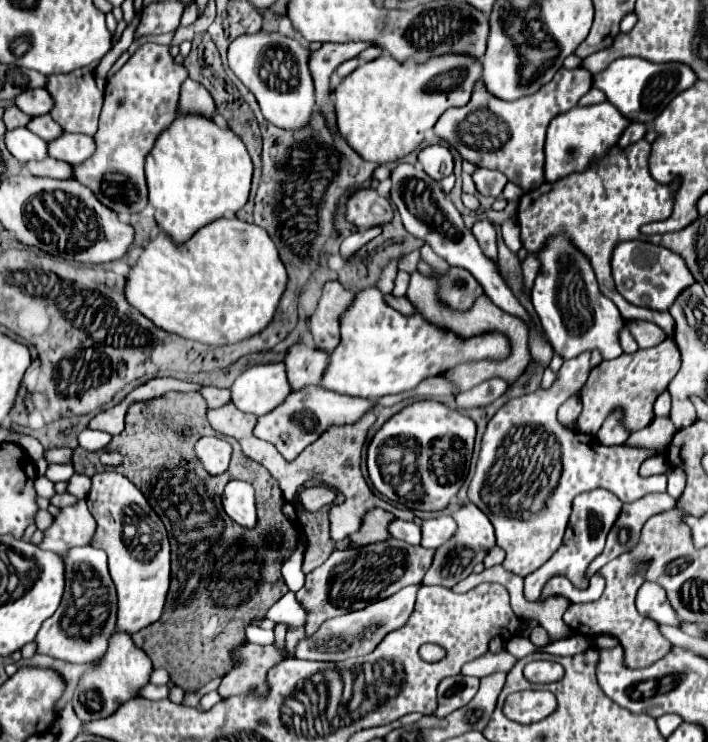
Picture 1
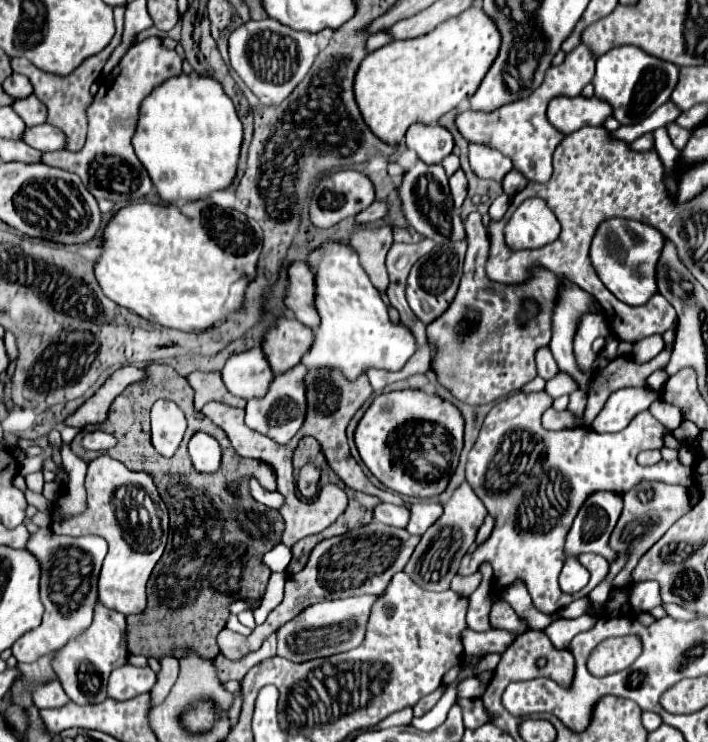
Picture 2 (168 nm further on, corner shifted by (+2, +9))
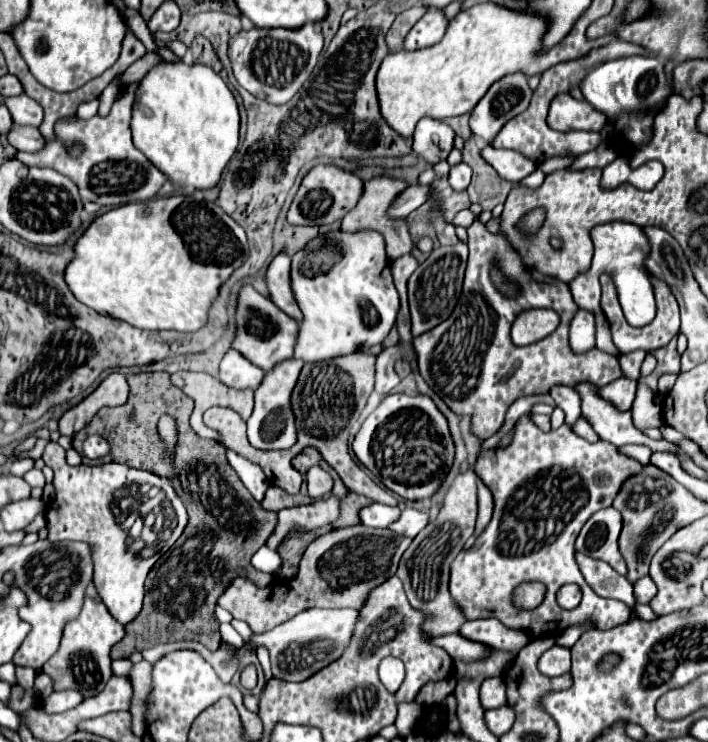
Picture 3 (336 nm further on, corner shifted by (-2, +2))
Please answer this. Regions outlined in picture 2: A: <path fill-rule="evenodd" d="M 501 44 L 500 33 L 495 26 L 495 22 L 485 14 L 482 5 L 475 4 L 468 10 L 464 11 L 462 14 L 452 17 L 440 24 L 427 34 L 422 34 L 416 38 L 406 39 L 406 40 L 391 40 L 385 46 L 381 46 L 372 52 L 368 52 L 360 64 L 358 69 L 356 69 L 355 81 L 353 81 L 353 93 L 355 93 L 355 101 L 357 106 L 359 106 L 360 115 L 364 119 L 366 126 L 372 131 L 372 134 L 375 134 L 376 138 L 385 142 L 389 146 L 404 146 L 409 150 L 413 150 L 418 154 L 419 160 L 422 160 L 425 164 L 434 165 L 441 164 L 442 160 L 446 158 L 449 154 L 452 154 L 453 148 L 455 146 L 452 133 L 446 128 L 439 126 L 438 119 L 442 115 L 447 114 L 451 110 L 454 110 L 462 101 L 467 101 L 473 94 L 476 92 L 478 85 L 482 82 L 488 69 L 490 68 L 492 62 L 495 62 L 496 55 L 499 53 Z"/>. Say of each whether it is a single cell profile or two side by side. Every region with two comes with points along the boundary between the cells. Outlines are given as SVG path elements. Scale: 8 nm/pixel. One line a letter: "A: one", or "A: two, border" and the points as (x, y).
A: two, border (436, 123), (415, 122), (405, 132), (403, 144)

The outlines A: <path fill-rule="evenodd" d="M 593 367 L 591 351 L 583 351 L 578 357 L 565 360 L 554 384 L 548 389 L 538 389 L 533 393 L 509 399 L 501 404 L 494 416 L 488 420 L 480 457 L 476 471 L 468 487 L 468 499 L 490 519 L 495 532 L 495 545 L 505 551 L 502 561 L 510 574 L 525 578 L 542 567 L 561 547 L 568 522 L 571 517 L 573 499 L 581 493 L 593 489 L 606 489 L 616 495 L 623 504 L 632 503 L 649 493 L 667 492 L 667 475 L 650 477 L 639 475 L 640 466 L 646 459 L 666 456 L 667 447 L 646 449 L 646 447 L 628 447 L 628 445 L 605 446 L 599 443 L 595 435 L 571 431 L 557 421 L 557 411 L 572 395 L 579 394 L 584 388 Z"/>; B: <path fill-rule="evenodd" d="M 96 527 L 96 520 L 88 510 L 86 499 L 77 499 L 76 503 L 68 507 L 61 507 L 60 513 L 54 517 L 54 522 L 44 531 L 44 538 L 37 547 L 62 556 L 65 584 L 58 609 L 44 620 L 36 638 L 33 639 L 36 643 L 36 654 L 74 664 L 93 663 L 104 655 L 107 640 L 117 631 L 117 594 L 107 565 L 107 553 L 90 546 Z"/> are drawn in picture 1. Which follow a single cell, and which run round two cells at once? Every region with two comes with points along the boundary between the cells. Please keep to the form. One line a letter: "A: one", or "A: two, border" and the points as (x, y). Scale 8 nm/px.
A: one
B: two, border (89, 545), (74, 546), (61, 555)

